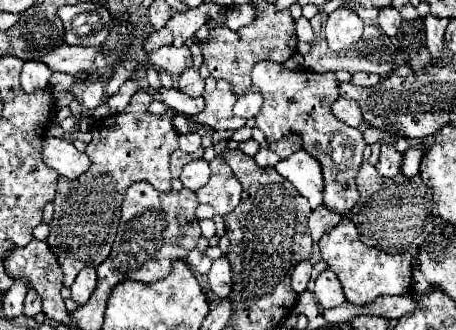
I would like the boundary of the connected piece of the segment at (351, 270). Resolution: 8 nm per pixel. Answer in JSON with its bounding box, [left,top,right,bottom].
[319,217,413,305]

